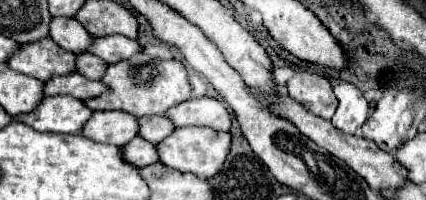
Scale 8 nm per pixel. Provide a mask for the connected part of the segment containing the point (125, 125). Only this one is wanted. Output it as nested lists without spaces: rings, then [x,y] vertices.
[[[95,111],[89,123],[81,127],[81,135],[97,143],[111,143],[121,147],[137,137],[137,119],[123,111]]]

